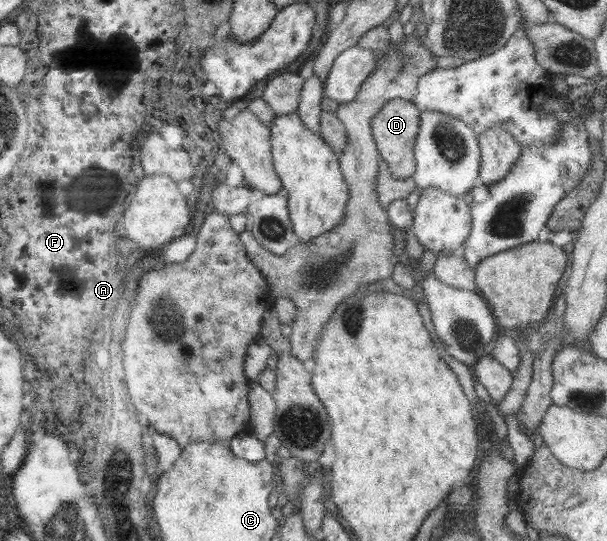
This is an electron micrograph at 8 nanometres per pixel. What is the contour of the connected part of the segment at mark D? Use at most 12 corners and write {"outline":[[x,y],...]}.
{"outline":[[404,99],[372,117],[380,156],[394,178],[416,170],[420,112]]}

